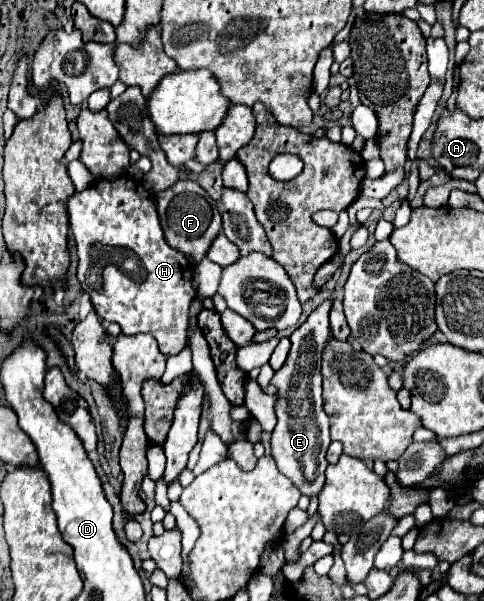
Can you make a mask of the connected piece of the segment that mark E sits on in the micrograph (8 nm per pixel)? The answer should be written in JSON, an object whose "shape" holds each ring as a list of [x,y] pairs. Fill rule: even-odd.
{"shape":[[[333,298],[325,300],[309,318],[291,334],[291,350],[285,364],[275,372],[271,384],[277,388],[275,414],[277,426],[271,432],[271,454],[281,474],[285,474],[305,496],[317,496],[325,484],[325,452],[331,444],[329,418],[321,400],[321,352],[331,340],[329,310]]]}

